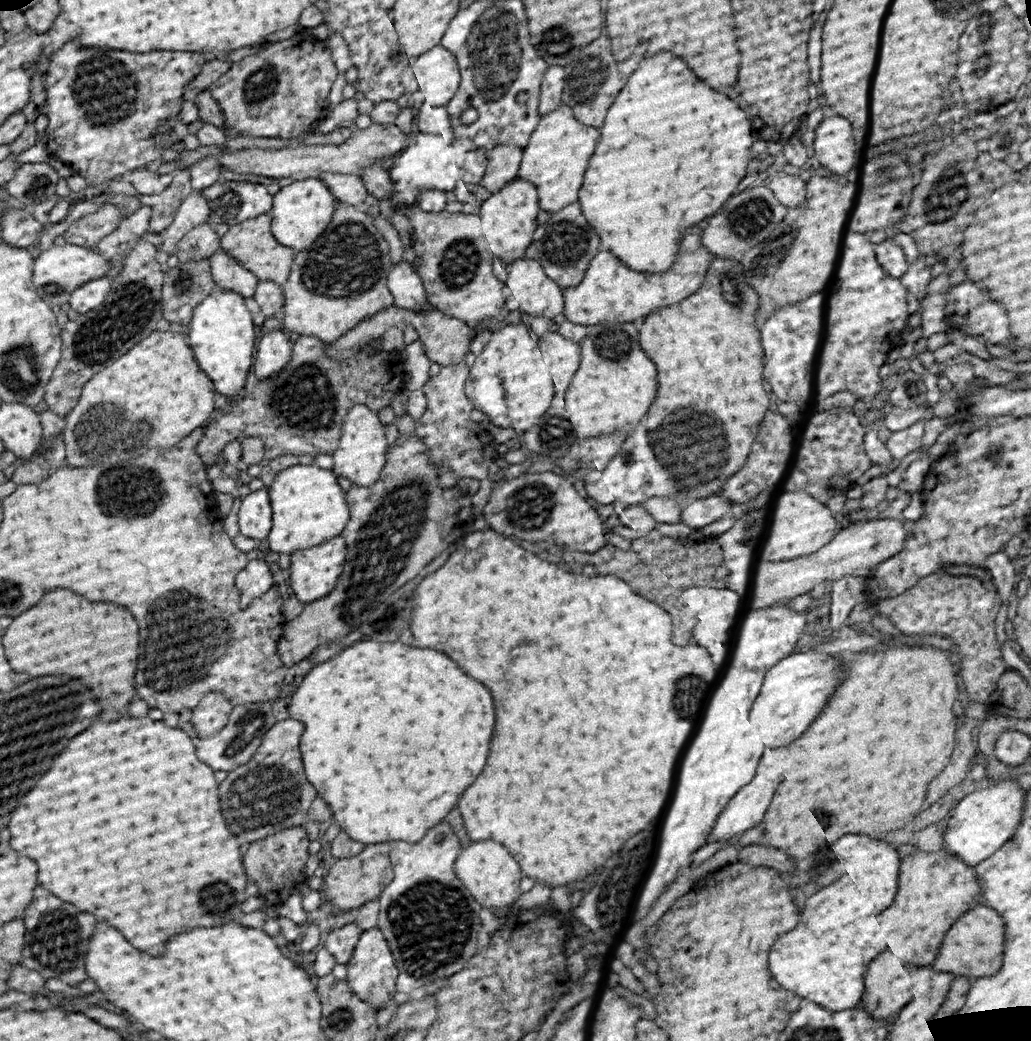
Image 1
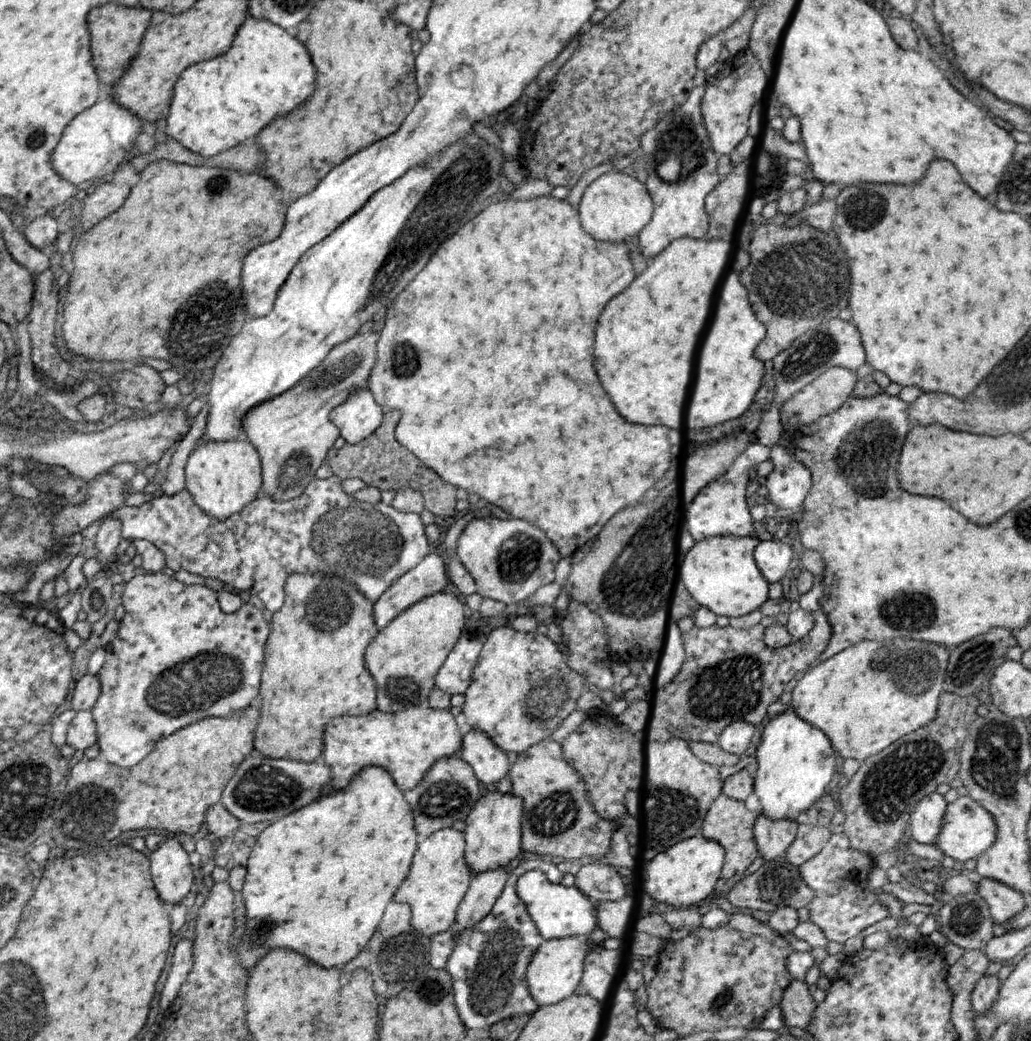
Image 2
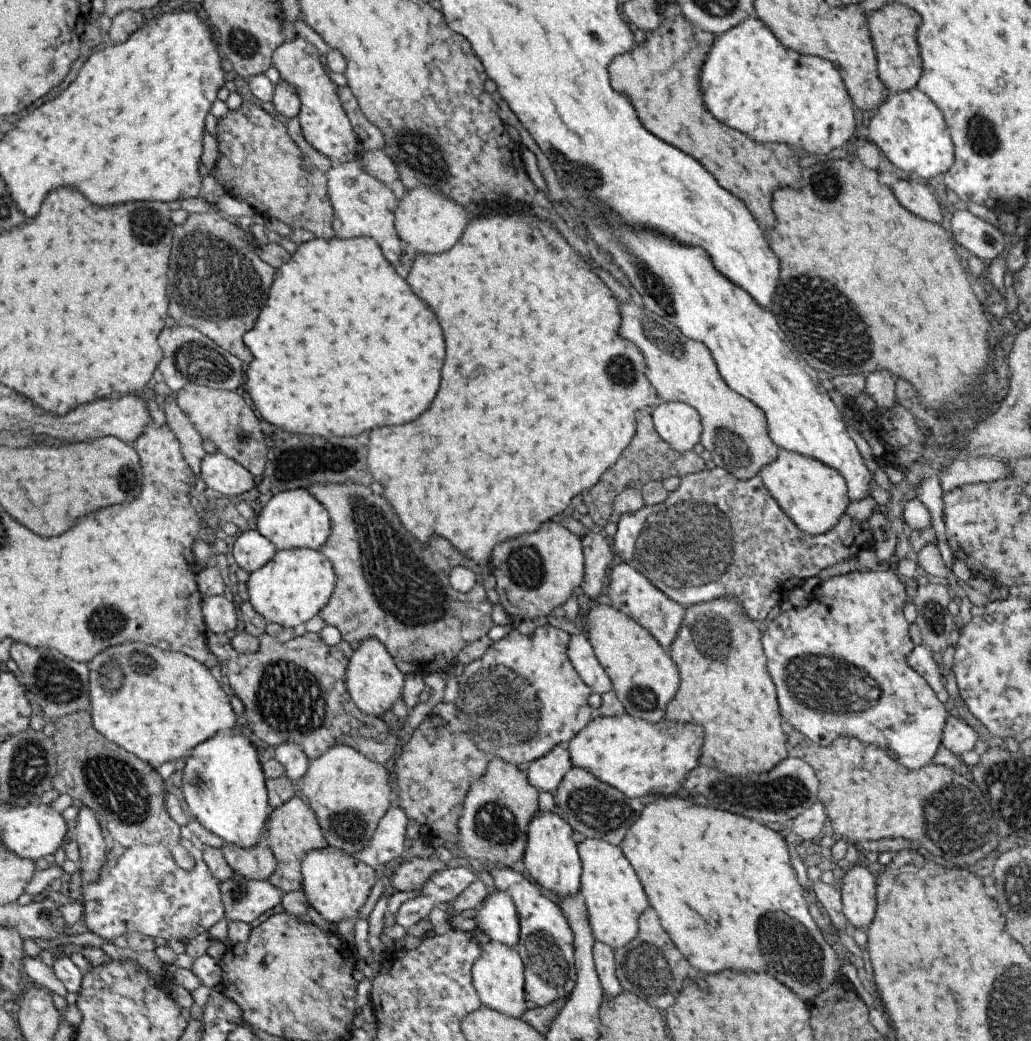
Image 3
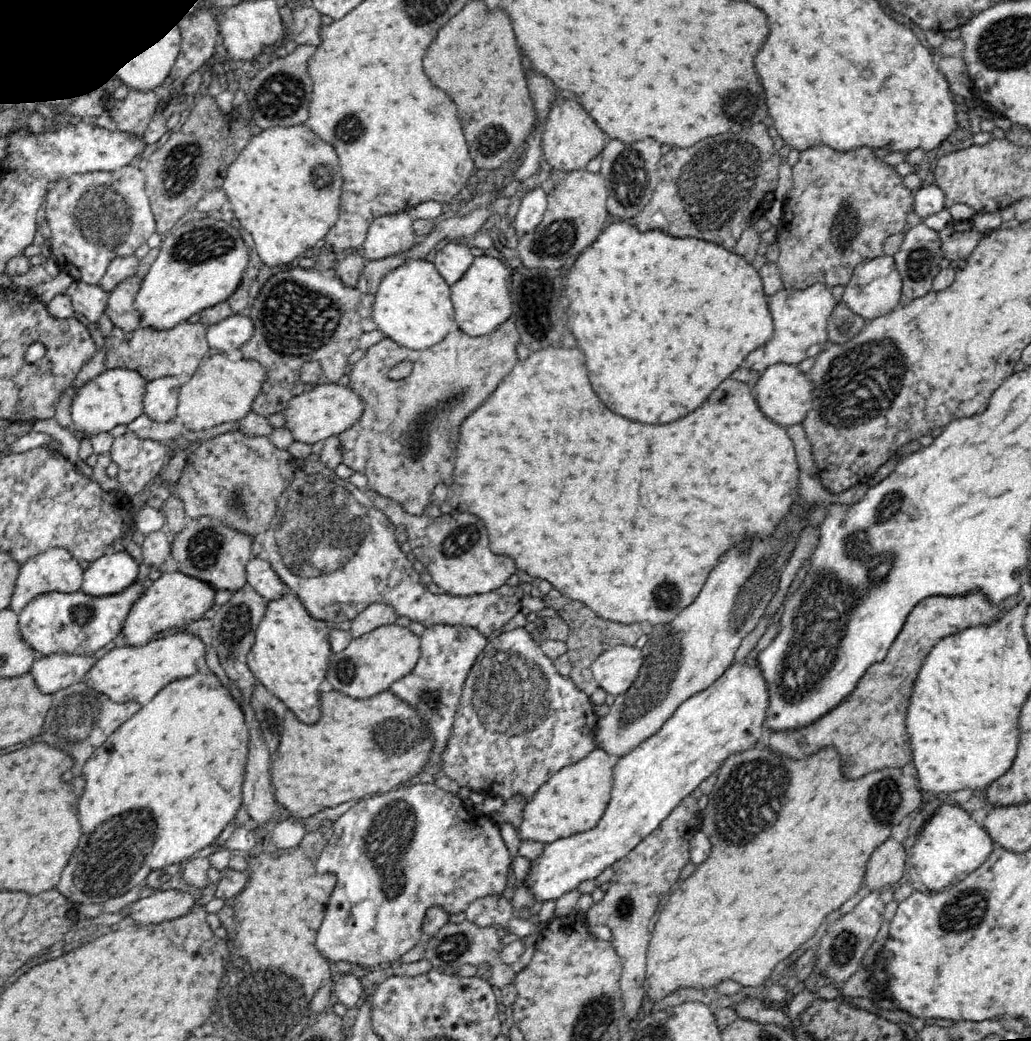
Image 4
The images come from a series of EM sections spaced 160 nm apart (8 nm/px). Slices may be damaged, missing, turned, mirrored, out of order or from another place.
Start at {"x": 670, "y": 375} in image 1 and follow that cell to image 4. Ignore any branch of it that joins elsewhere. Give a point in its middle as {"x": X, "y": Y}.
{"x": 359, "y": 747}

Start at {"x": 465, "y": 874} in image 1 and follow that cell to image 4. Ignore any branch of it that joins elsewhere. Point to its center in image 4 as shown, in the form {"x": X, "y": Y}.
{"x": 784, "y": 394}

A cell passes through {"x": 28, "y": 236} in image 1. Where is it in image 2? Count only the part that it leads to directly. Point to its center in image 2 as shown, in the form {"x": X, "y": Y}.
{"x": 1004, "y": 902}

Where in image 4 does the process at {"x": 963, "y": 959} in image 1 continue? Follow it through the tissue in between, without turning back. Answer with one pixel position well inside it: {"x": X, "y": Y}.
{"x": 1019, "y": 826}

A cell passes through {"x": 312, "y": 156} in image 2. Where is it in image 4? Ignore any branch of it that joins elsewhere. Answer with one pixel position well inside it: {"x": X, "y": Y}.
{"x": 868, "y": 730}

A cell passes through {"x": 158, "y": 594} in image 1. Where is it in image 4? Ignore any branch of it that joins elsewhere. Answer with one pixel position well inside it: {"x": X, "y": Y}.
{"x": 398, "y": 141}

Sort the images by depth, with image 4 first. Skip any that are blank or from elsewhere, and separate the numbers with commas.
4, 3, 2, 1

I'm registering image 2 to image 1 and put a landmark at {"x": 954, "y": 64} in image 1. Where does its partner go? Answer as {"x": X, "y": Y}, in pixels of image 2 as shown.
{"x": 21, "y": 912}

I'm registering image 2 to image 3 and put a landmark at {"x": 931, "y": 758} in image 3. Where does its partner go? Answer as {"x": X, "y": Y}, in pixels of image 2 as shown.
{"x": 103, "y": 759}

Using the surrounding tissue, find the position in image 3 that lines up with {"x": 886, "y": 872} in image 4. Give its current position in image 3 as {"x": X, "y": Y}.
{"x": 911, "y": 197}

